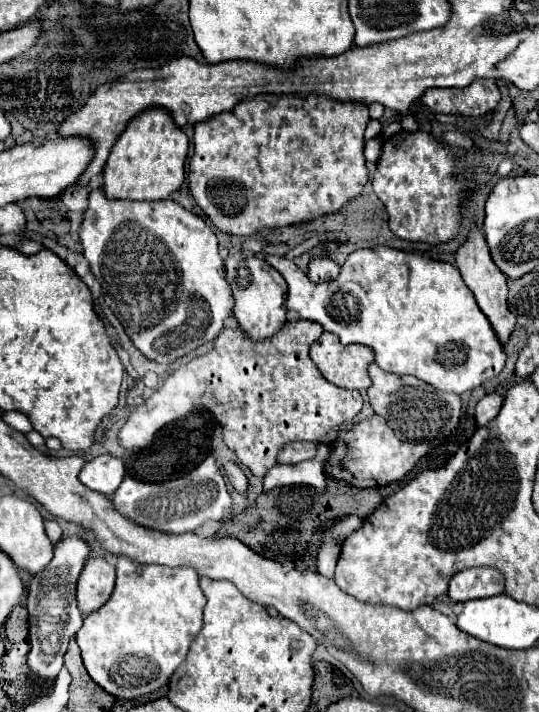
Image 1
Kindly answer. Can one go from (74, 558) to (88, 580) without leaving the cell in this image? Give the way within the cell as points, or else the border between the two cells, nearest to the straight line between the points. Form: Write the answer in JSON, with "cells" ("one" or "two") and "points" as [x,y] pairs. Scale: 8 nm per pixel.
{"cells":"two","points":[[84,618],[76,598],[76,584],[83,570],[83,565],[85,565],[89,558]]}

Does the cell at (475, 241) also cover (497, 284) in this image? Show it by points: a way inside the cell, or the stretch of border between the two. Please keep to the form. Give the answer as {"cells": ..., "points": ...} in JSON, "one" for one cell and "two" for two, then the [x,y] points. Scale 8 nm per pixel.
{"cells":"one","points":[[488,281]]}

